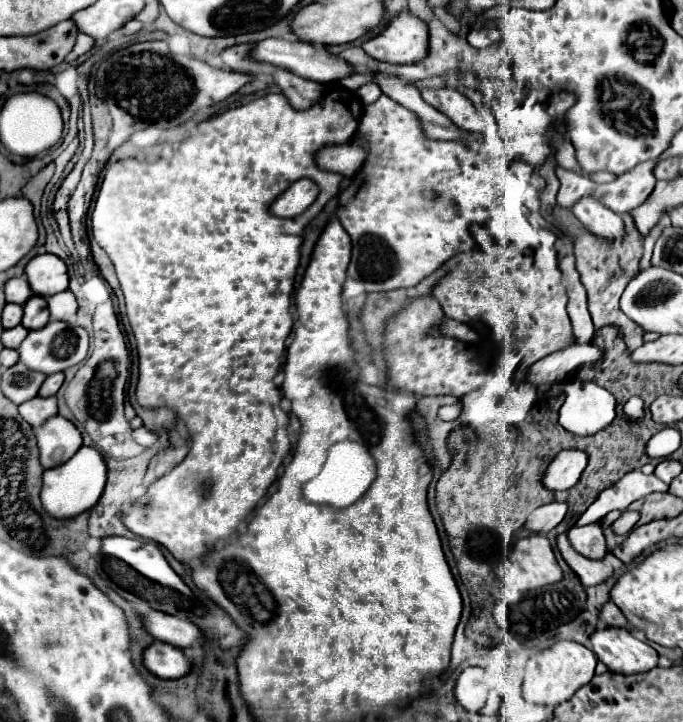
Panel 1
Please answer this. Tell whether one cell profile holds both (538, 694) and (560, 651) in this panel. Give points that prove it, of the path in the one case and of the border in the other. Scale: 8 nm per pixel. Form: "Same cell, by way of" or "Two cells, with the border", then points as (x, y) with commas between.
Same cell, by way of (549, 672)

